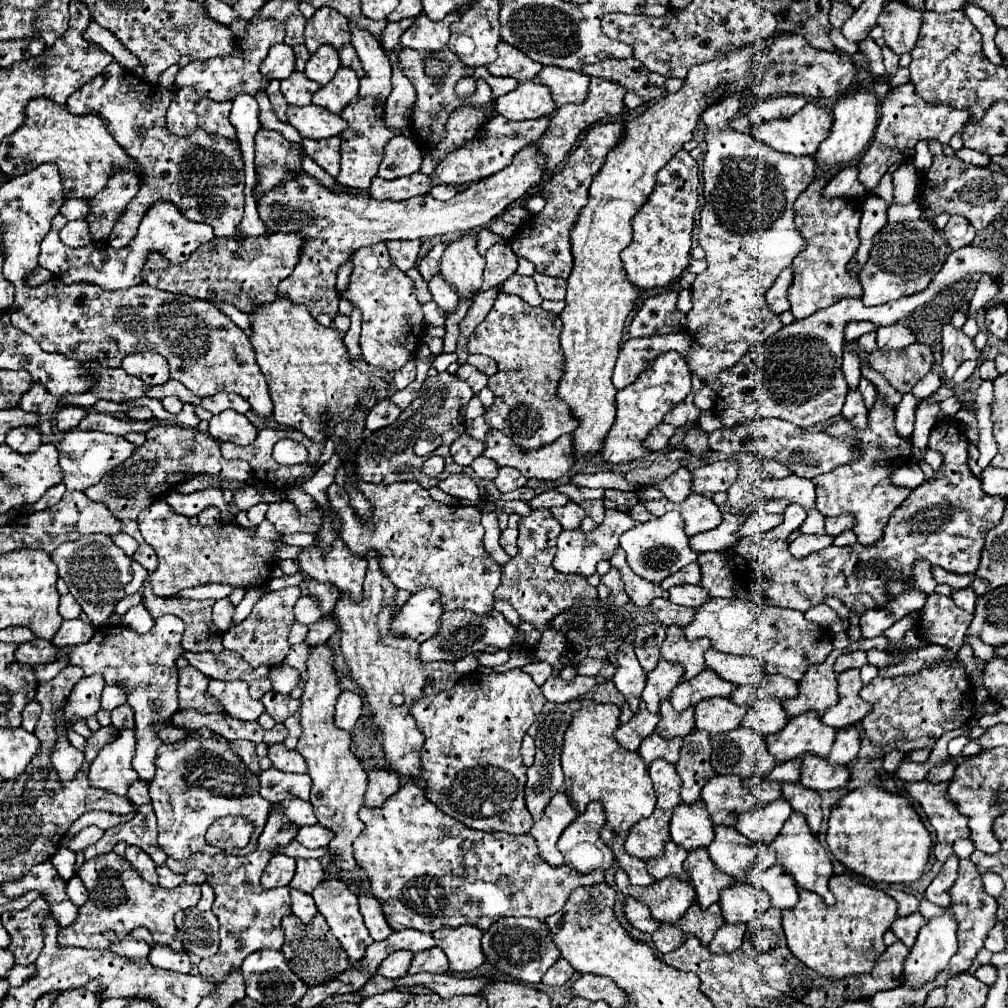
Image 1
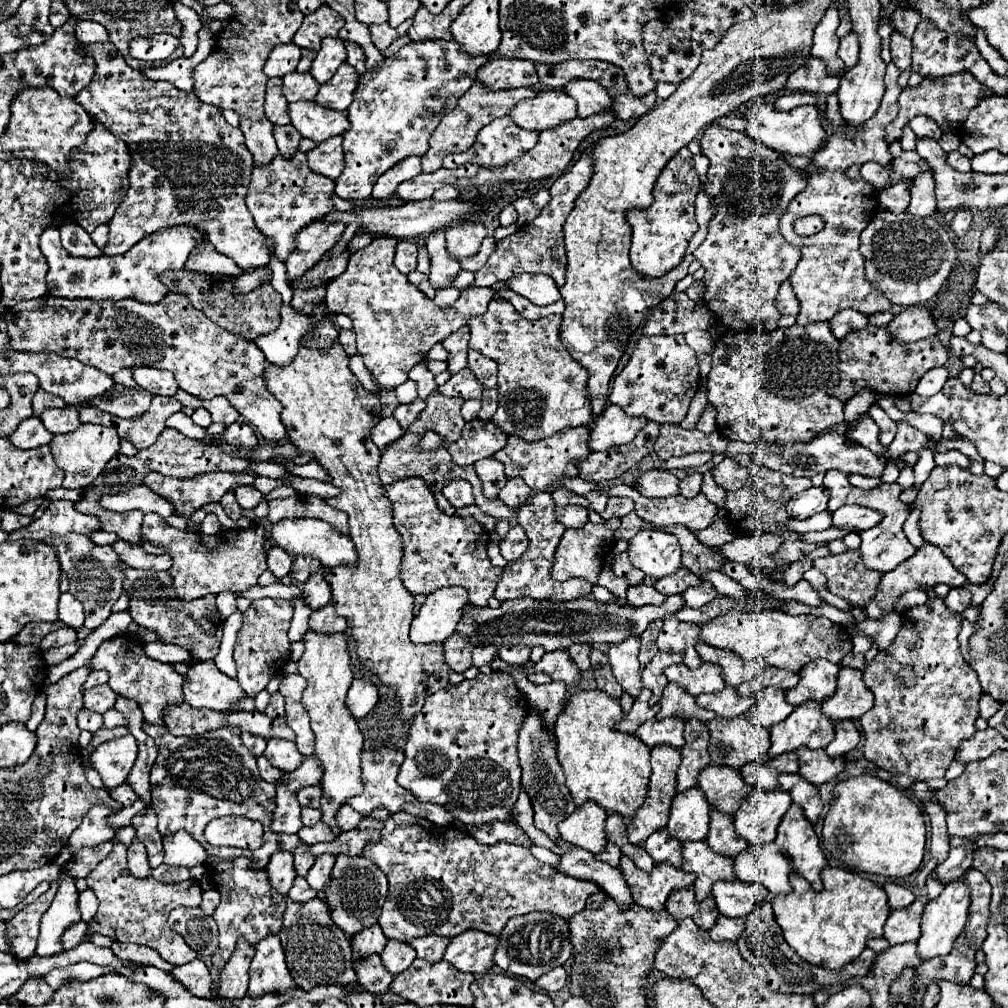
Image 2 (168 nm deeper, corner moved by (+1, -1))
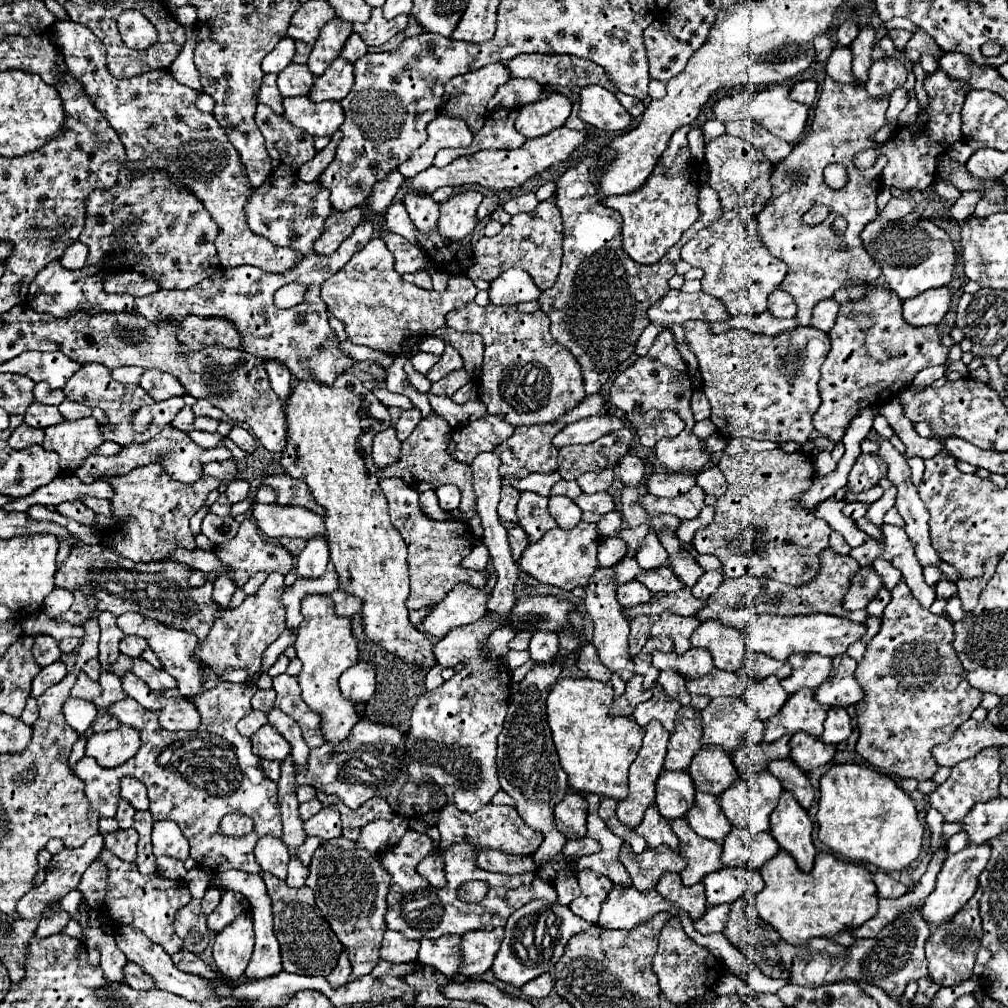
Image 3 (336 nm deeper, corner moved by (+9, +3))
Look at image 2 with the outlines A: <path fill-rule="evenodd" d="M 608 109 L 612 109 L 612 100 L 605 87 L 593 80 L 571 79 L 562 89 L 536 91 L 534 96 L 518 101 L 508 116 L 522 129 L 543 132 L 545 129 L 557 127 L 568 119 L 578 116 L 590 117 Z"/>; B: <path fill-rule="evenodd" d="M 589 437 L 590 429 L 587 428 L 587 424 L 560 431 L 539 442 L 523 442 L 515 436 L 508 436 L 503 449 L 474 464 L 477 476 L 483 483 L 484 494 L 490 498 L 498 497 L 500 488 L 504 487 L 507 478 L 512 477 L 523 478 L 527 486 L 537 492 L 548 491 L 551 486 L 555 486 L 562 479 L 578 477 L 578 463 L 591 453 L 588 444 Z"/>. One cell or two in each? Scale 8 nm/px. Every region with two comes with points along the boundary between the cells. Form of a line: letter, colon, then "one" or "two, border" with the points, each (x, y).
A: two, border (561, 90), (566, 92), (575, 101), (577, 116)
B: two, border (491, 456), (502, 464), (506, 478)

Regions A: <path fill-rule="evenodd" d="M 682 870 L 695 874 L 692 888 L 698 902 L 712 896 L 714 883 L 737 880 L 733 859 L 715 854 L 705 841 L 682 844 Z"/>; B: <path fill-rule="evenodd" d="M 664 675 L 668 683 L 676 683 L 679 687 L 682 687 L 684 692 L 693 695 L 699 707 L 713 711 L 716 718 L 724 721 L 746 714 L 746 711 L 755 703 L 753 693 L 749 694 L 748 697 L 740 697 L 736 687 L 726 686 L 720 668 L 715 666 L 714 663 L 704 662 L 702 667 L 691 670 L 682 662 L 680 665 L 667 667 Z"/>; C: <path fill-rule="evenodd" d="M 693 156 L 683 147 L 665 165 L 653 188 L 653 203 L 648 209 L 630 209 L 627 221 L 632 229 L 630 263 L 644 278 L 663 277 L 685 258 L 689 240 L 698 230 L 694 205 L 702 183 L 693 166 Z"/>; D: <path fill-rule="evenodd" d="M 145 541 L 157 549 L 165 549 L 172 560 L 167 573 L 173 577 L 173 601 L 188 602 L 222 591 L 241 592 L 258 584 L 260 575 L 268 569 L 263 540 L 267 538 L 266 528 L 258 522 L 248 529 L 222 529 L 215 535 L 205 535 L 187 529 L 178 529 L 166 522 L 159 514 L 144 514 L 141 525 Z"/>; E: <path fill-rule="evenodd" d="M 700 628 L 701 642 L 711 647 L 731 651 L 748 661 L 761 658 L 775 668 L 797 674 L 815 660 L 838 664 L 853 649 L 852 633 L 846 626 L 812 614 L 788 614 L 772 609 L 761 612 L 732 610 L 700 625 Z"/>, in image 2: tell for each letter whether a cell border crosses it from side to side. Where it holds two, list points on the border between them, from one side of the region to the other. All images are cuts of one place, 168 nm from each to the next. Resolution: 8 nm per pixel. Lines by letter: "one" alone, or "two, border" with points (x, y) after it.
A: one
B: two, border (726, 686), (716, 692), (702, 693), (696, 698)
C: one
D: one
E: one

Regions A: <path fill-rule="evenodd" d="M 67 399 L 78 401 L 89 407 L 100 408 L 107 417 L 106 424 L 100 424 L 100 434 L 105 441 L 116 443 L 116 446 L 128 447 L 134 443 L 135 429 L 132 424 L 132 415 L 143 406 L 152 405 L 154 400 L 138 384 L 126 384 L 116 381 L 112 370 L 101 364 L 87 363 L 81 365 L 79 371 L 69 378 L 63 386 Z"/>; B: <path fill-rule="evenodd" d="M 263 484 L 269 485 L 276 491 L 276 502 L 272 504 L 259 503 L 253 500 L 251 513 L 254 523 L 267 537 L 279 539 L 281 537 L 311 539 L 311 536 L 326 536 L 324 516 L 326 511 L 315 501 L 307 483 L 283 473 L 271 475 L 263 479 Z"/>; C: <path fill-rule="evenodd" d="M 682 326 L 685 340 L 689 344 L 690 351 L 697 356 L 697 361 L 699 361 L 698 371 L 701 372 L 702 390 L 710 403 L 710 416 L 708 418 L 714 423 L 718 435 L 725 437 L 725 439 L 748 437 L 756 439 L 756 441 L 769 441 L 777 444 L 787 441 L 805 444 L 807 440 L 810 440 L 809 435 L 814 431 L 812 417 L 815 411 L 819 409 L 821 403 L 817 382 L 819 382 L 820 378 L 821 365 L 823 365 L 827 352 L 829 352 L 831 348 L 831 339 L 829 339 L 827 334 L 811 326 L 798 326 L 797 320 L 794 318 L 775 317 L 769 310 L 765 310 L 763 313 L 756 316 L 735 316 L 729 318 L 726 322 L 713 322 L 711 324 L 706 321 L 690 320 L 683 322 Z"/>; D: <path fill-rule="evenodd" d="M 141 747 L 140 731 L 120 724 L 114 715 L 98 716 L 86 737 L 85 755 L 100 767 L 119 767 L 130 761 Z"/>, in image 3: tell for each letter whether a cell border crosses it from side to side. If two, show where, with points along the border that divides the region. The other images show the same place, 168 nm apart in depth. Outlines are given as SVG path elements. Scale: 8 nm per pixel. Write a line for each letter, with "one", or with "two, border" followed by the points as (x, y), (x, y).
A: one
B: two, border (275, 502), (303, 506), (323, 516)
C: two, border (710, 324), (709, 328), (713, 332), (727, 328), (746, 328), (769, 335), (798, 326)
D: two, border (120, 724), (114, 729), (90, 733)

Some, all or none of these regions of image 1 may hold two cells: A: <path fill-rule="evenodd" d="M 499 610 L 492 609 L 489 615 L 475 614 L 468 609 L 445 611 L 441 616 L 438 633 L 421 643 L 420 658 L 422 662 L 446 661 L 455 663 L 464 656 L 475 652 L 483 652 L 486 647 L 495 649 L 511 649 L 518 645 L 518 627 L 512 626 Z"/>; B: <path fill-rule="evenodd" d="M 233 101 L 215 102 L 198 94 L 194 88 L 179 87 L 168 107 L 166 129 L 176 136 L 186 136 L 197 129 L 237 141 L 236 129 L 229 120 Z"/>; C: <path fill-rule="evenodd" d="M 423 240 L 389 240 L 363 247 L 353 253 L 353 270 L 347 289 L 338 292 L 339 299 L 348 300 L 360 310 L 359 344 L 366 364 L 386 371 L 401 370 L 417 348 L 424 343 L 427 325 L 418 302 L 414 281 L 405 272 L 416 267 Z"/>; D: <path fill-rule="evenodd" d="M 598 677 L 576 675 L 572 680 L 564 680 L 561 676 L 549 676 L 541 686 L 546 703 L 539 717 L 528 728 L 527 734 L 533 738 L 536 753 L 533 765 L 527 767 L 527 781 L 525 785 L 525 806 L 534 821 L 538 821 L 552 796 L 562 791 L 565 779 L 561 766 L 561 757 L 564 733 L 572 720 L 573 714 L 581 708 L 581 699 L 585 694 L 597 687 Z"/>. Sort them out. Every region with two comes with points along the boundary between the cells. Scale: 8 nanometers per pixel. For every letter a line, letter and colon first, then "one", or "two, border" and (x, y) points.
A: one
B: one
C: two, border (387, 243), (386, 247), (391, 261), (404, 272)
D: two, border (580, 699), (576, 698), (562, 703), (547, 701)

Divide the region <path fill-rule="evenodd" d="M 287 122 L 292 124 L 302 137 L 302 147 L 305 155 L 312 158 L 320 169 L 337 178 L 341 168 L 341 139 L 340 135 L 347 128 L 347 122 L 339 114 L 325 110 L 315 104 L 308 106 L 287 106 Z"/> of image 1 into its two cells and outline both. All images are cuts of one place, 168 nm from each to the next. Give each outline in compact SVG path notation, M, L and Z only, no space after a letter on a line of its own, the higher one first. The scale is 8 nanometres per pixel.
M315 104L287 106L287 122L292 124L302 139L323 140L342 135L347 122L339 114L325 110Z
M339 136L323 140L302 139L305 155L312 158L320 169L337 178L341 168L341 139Z

